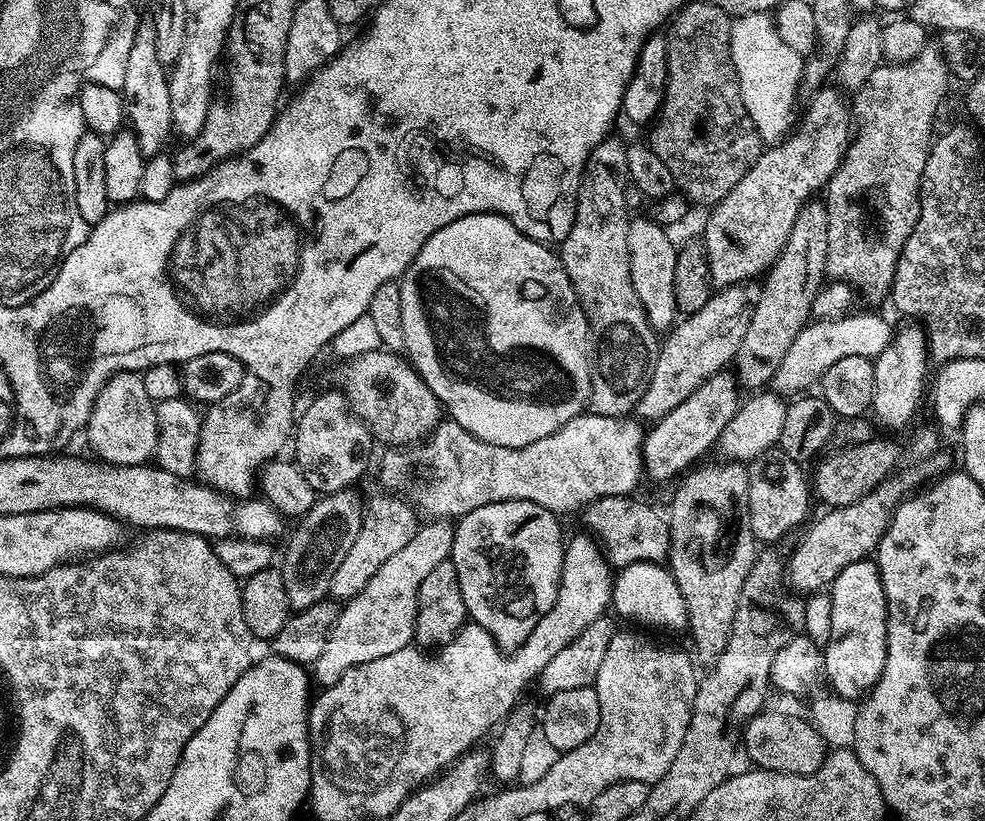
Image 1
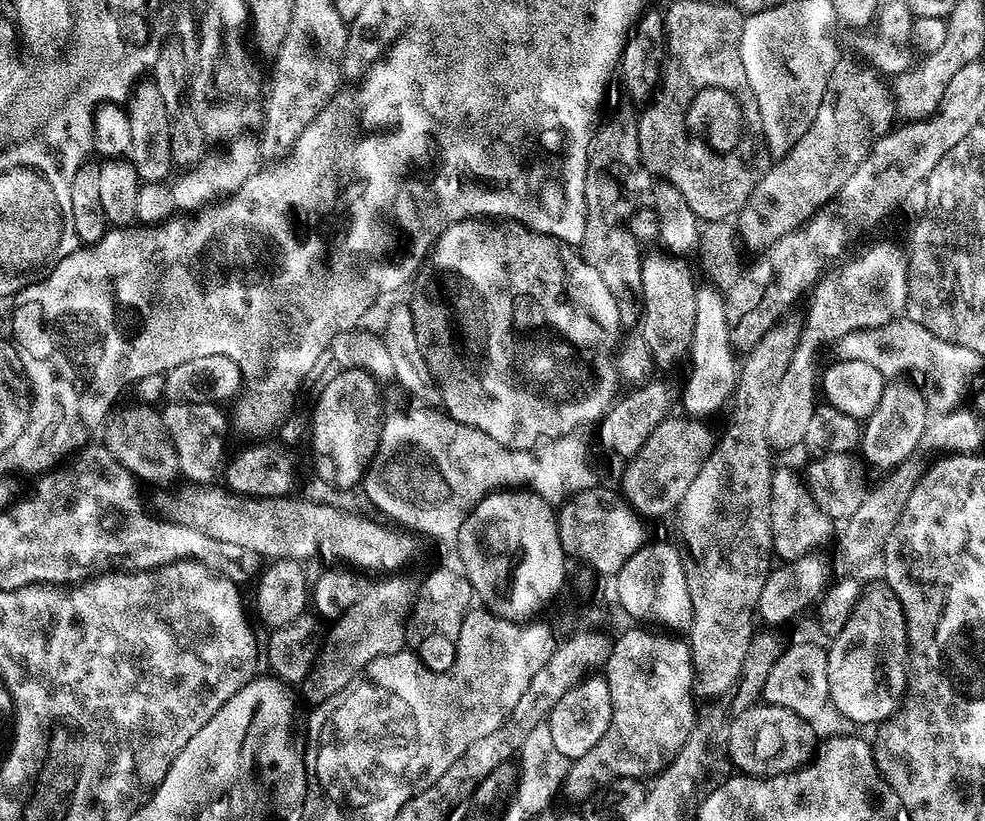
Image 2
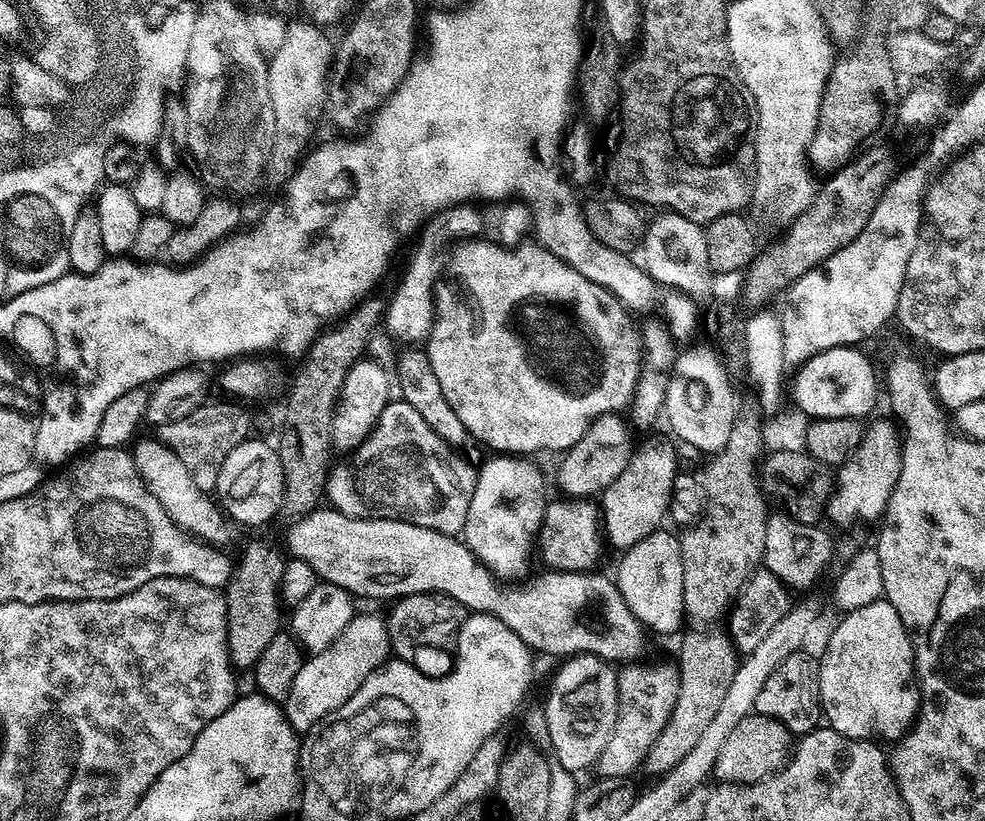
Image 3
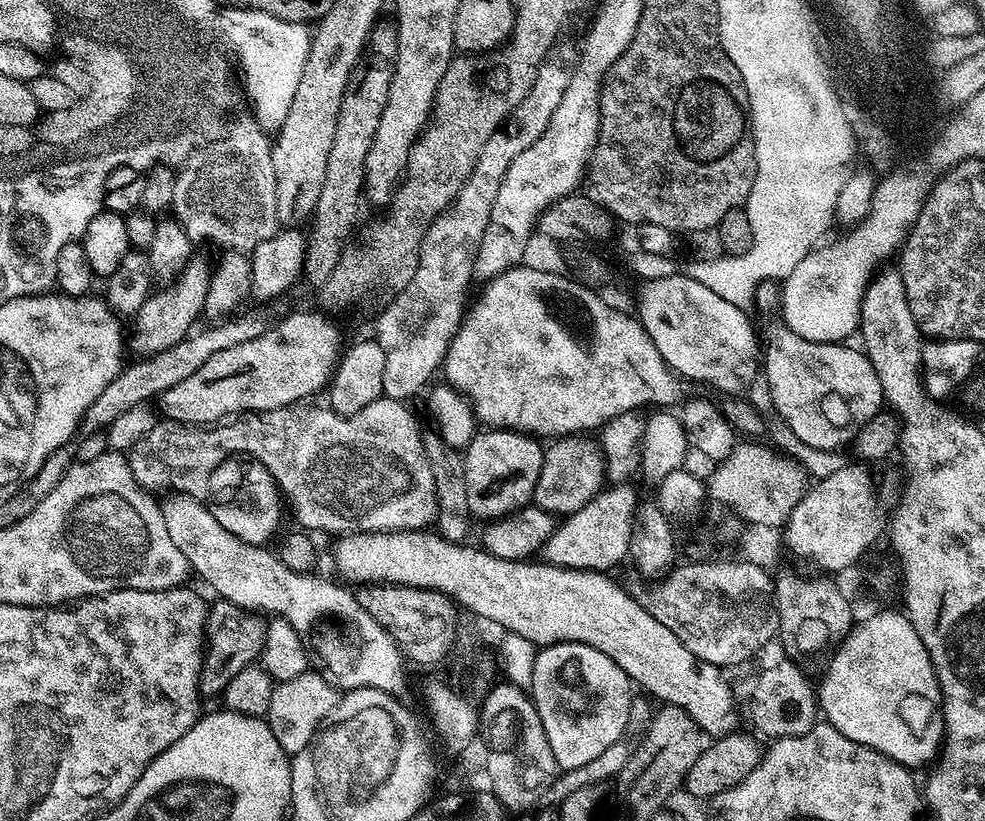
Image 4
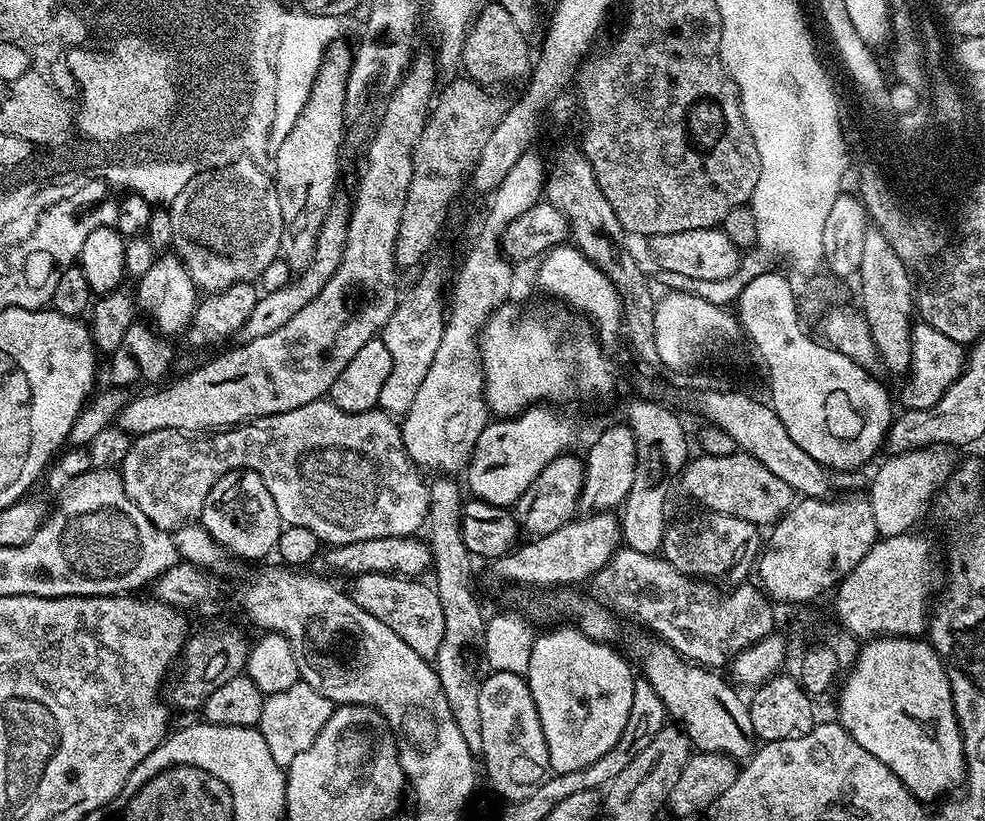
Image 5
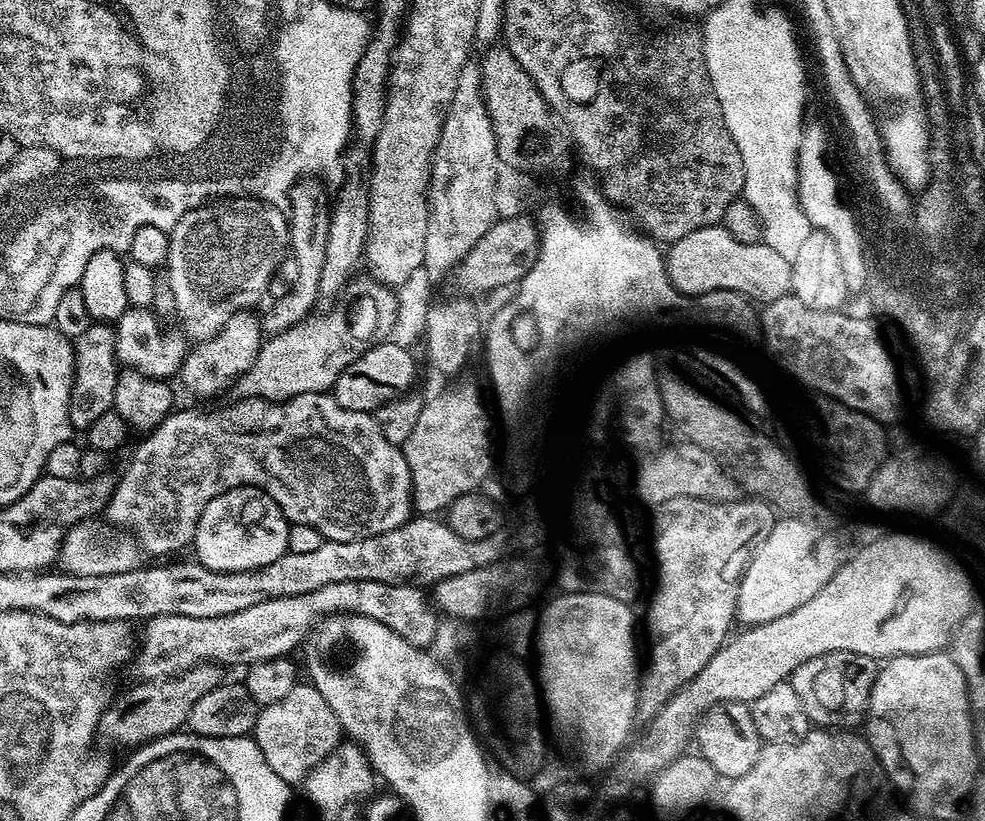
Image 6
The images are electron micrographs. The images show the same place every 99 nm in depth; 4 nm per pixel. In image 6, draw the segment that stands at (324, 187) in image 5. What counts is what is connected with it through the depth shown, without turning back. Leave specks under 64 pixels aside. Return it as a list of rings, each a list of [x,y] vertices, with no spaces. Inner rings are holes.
[[[298,182],[288,192],[286,201],[286,244],[290,249],[292,247],[292,260],[296,263],[296,277],[292,280],[292,285],[277,298],[272,304],[272,309],[265,316],[262,316],[262,328],[265,333],[275,334],[284,332],[290,325],[297,324],[316,306],[314,305],[320,296],[319,274],[322,269],[323,248],[325,242],[325,233],[322,231],[322,218],[320,222],[320,196],[316,193],[316,188],[312,182]]]

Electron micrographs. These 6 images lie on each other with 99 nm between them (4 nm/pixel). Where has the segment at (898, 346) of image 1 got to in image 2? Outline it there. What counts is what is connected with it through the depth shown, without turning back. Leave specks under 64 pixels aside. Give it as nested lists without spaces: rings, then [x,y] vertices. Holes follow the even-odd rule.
[[[912,382],[898,383],[885,383],[884,398],[880,401],[878,411],[871,412],[862,424],[858,448],[864,451],[865,458],[876,468],[882,467],[883,464],[888,470],[900,468],[909,459],[908,455],[921,447],[919,439],[930,417],[927,402],[915,385]],[[880,455],[884,455],[884,460]]]

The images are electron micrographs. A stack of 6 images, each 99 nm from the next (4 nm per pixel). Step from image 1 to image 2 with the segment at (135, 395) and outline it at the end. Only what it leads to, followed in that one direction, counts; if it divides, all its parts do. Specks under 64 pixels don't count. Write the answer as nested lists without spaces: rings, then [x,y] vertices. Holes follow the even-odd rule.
[[[139,402],[133,405],[133,408],[126,409],[113,422],[112,429],[108,432],[108,440],[106,439],[106,447],[112,451],[114,458],[118,458],[118,462],[122,462],[122,466],[126,466],[126,470],[132,472],[137,481],[145,485],[168,484],[180,476],[180,467],[178,454],[164,429],[164,417],[155,407]]]

